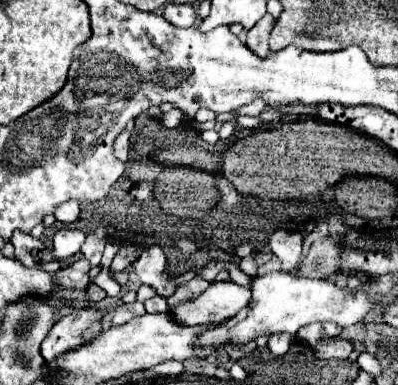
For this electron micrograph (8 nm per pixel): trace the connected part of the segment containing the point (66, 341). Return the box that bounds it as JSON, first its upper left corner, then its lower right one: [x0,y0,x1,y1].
[41,306,101,360]

